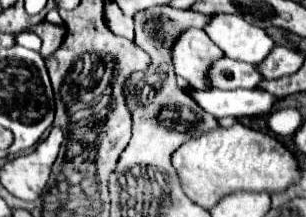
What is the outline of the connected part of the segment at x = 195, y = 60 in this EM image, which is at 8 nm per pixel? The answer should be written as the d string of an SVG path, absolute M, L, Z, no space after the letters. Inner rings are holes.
M190 27L174 41L170 57L176 75L184 77L188 83L192 83L192 87L208 89L204 85L204 69L208 69L208 65L212 65L216 57L222 57L222 51L210 41L210 37L202 29Z

